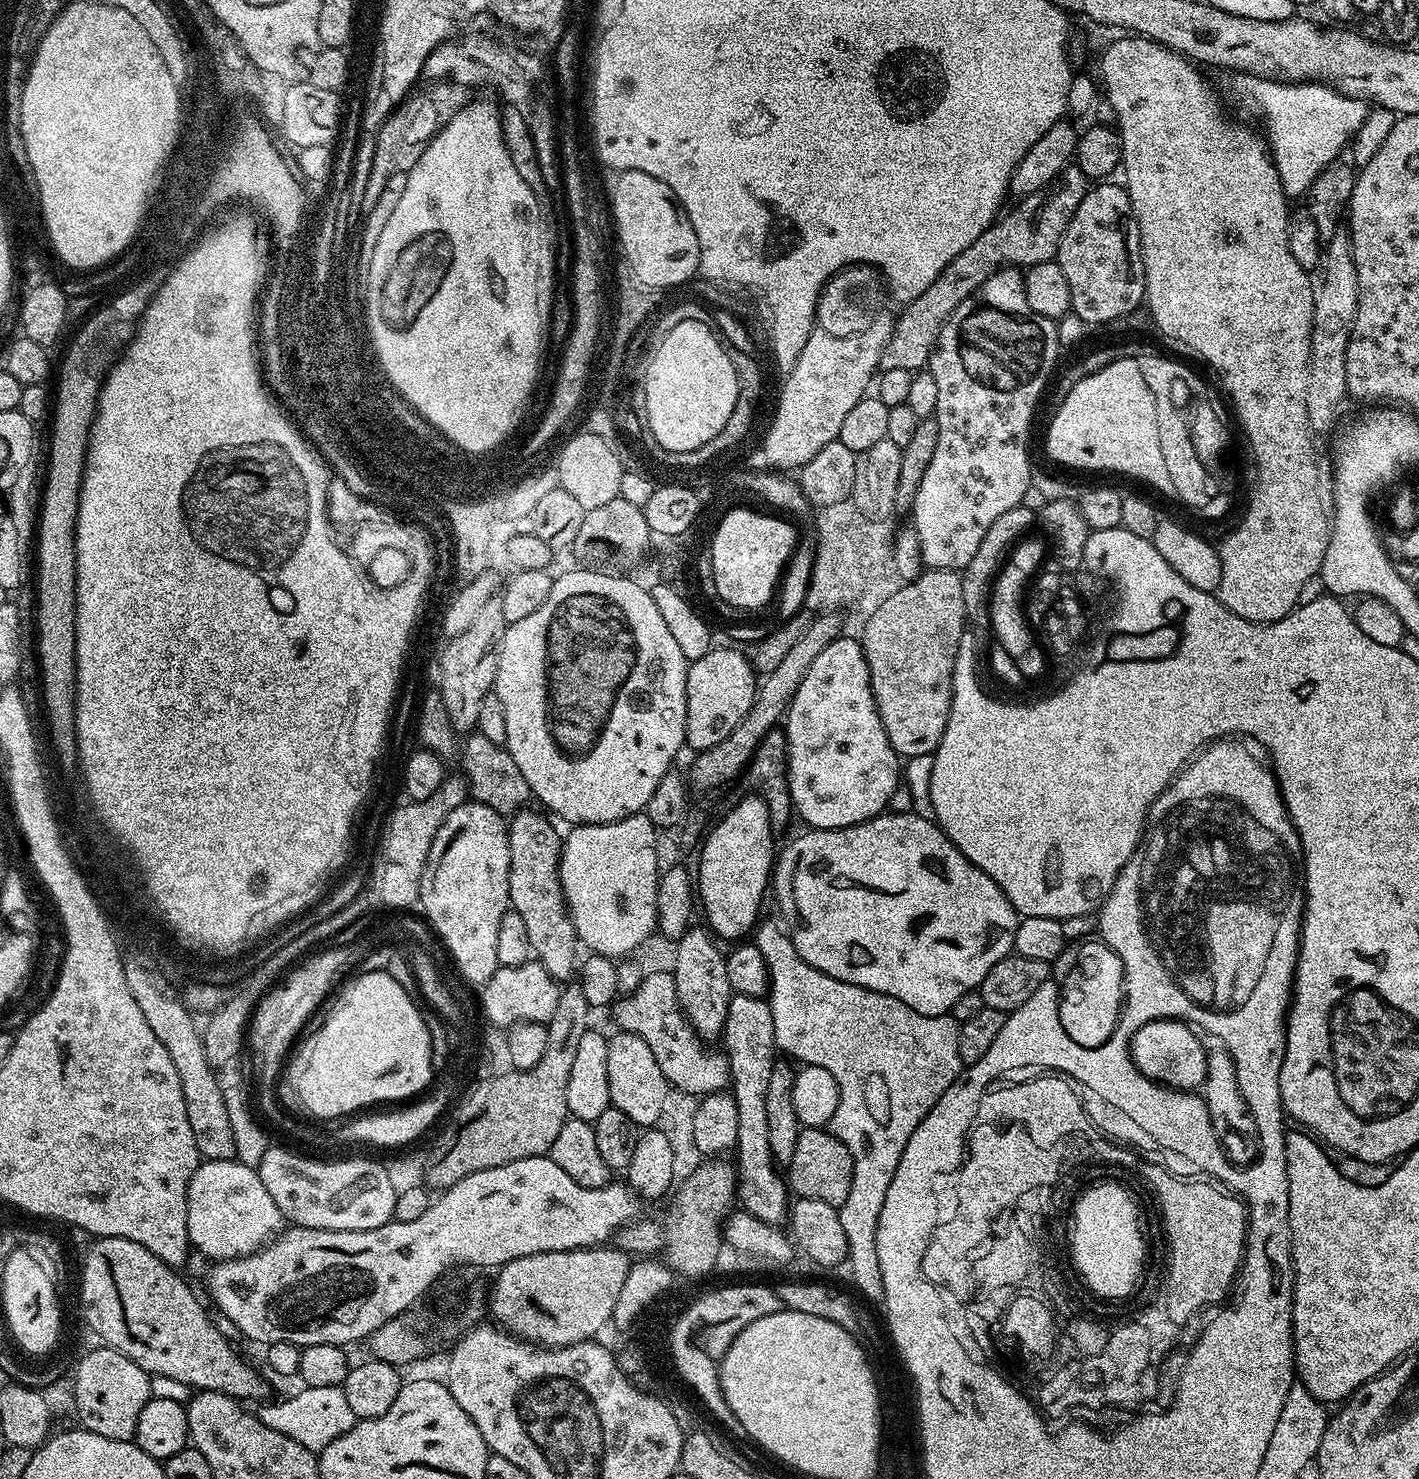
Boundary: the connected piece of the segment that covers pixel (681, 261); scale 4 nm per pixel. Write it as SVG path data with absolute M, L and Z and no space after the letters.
M630 170L619 173L615 177L616 185L612 188L612 216L616 219L616 232L620 235L620 248L645 289L676 288L684 284L700 270L700 251L698 250L698 234L694 234L694 226L690 226L688 215L676 200L676 195L658 178L646 174L642 170Z

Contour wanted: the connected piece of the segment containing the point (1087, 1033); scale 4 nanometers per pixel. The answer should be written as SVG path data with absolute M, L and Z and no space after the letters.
M1102 940L1085 941L1079 945L1080 953L1072 964L1072 969L1064 976L1064 981L1059 981L1060 990L1060 1017L1062 1026L1074 1042L1078 1042L1084 1048L1097 1048L1104 1044L1116 1031L1116 1024L1120 1020L1122 1007L1122 965L1115 950L1106 950Z

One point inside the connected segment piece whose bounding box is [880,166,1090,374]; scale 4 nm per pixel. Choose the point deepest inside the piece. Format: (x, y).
(1032, 233)

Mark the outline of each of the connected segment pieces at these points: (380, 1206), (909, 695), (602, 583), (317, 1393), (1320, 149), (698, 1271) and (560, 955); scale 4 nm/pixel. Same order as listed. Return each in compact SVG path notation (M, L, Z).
M269 1146L266 1154L262 1154L258 1171L283 1219L295 1227L357 1232L381 1228L393 1219L397 1192L387 1177L387 1167L379 1161L374 1164L320 1165L296 1160L288 1152Z
M928 568L920 573L917 580L909 580L899 585L897 592L889 591L884 601L872 612L872 617L864 624L862 643L866 662L870 670L872 693L886 738L894 746L896 755L931 756L942 742L952 701L952 675L958 654L958 642L966 630L964 614L964 578L960 572L945 568Z
M580 566L577 572L564 572L561 576L557 575L552 582L550 595L546 598L546 602L542 602L542 606L538 606L538 610L534 610L534 614L529 614L526 618L522 618L519 622L508 625L506 634L502 638L502 646L498 654L498 670L496 671L496 683L494 691L498 694L498 698L502 698L502 708L506 710L506 738L504 744L508 749L508 753L514 758L514 762L518 765L518 770L522 770L522 778L526 778L528 789L531 790L533 797L538 801L541 800L549 813L557 812L564 820L569 820L569 825L577 824L609 824L610 822L618 822L627 816L633 816L636 812L642 812L647 809L650 802L650 794L654 794L654 790L658 790L658 782L662 782L662 778L667 774L668 769L673 767L676 755L680 752L680 747L685 747L684 727L686 726L686 678L688 677L689 660L682 654L682 650L678 647L676 640L670 634L662 614L658 610L658 606L654 606L654 598L651 591L647 587L643 588L636 580L627 580L629 577L624 574L613 574L608 570L593 570L588 566Z
M306 1386L294 1398L280 1405L266 1404L255 1409L254 1414L263 1425L278 1430L317 1454L330 1442L348 1432L357 1421L342 1386Z
M1240 74L1235 77L1236 96L1252 108L1256 116L1264 119L1264 132L1268 135L1267 147L1270 149L1272 162L1275 164L1280 182L1284 185L1284 195L1289 198L1303 197L1330 165L1341 159L1340 151L1349 147L1356 132L1363 126L1366 117L1365 101L1344 95L1335 87L1324 82L1277 82L1266 80L1262 76Z
M708 1158L700 1164L684 1180L680 1189L677 1187L676 1206L668 1216L666 1224L666 1248L668 1244L668 1259L666 1264L677 1277L704 1276L716 1264L716 1259L722 1250L722 1225L726 1217L733 1211L738 1200L738 1172L731 1163L726 1164L722 1158Z
M521 810L511 817L508 824L508 841L510 842L510 878L508 879L508 899L510 901L511 911L522 914L522 923L526 926L526 934L528 941L532 947L532 954L535 963L541 964L546 970L546 974L550 974L550 978L557 982L568 982L577 975L578 972L578 955L576 956L576 948L578 949L578 941L576 938L576 931L574 930L574 922L572 916L568 913L568 906L564 902L564 891L560 885L560 849L562 847L561 833L556 833L556 828L547 820L547 815L539 816L536 812L528 812L529 810Z

